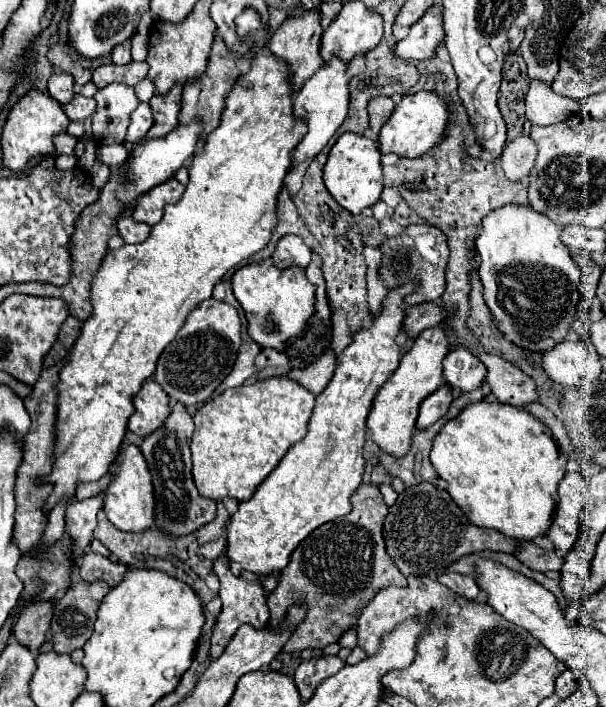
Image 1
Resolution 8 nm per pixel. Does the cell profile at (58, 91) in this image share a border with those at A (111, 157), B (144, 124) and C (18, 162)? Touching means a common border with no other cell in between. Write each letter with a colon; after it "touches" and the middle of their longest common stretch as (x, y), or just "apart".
A: apart
B: apart
C: touches (53, 98)

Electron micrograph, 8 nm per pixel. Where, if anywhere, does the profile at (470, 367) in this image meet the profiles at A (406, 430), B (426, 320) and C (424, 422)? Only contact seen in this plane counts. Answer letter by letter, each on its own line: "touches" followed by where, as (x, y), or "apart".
A: touches (442, 365)
B: apart
C: touches (448, 385)

